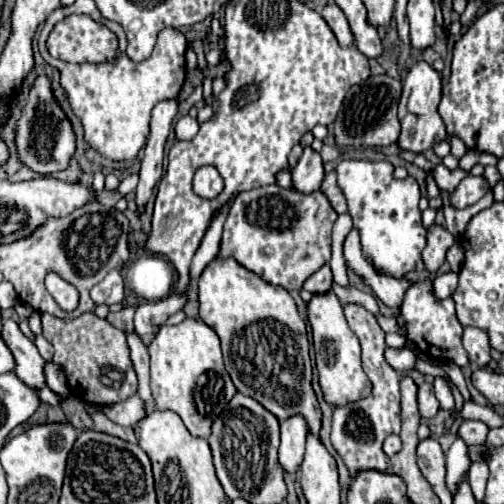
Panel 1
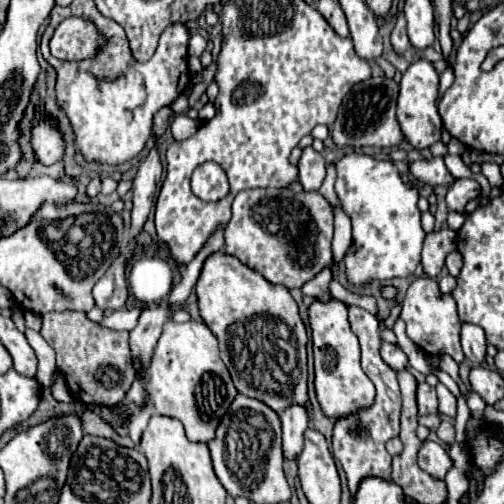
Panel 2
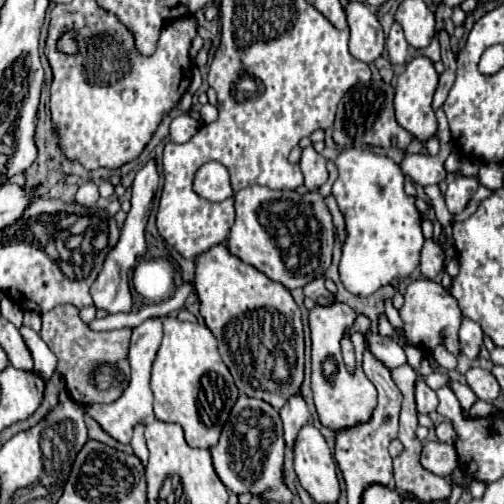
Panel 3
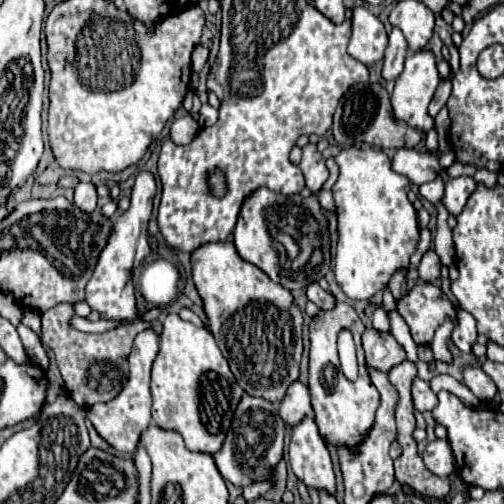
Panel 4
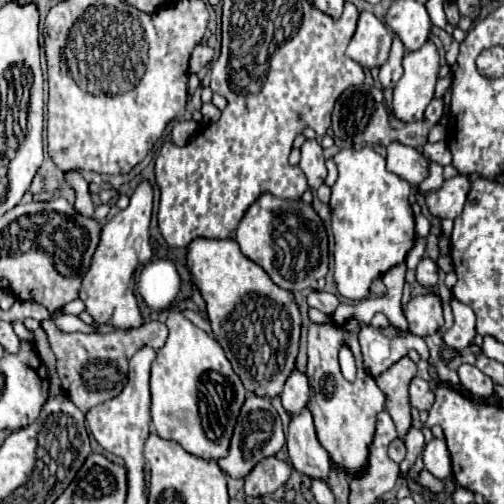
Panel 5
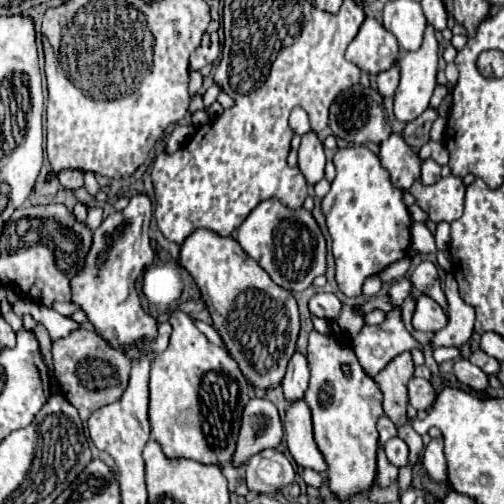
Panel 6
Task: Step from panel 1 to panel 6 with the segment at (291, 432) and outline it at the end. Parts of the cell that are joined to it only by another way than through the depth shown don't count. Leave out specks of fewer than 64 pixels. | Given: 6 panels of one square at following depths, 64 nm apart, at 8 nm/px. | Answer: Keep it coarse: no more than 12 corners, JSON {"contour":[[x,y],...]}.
{"contour":[[294,354],[282,380],[284,398],[298,402],[308,390],[308,362]]}

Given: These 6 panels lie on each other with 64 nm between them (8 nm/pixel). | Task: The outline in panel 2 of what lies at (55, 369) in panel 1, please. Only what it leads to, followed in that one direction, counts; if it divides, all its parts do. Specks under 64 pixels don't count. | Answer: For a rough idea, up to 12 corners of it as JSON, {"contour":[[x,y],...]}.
{"contour":[[56,370],[52,376],[52,396],[58,402],[70,402],[72,394],[64,376]]}

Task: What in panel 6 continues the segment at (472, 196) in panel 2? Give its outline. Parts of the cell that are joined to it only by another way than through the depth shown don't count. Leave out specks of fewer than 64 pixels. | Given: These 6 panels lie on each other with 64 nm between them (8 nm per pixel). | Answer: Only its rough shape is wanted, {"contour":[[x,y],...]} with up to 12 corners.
{"contour":[[450,174],[408,192],[436,224],[462,216],[466,186]]}

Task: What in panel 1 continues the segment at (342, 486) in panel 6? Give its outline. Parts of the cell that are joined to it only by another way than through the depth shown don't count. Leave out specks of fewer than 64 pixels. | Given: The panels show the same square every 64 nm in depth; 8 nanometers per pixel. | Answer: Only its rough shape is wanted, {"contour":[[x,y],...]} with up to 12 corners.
{"contour":[[334,290],[314,294],[308,320],[330,404],[368,396],[360,344]]}

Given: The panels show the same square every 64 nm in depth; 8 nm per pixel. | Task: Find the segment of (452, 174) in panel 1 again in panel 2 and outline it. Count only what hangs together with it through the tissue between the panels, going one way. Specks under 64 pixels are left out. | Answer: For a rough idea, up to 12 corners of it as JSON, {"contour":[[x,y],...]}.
{"contour":[[442,158],[412,162],[410,170],[430,186],[450,186],[456,178]]}

